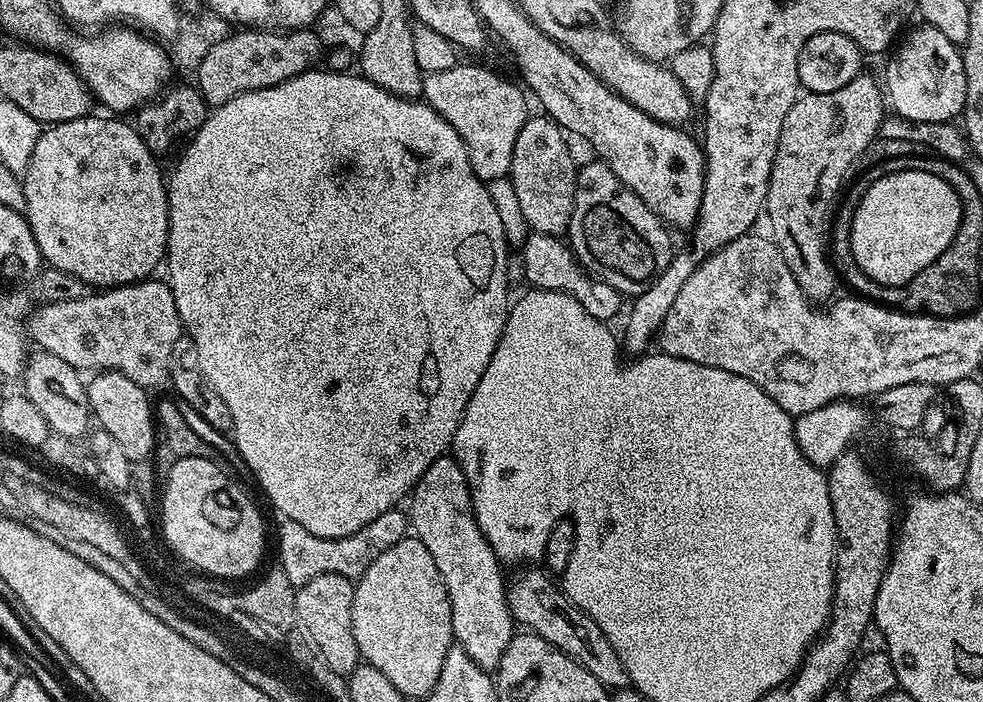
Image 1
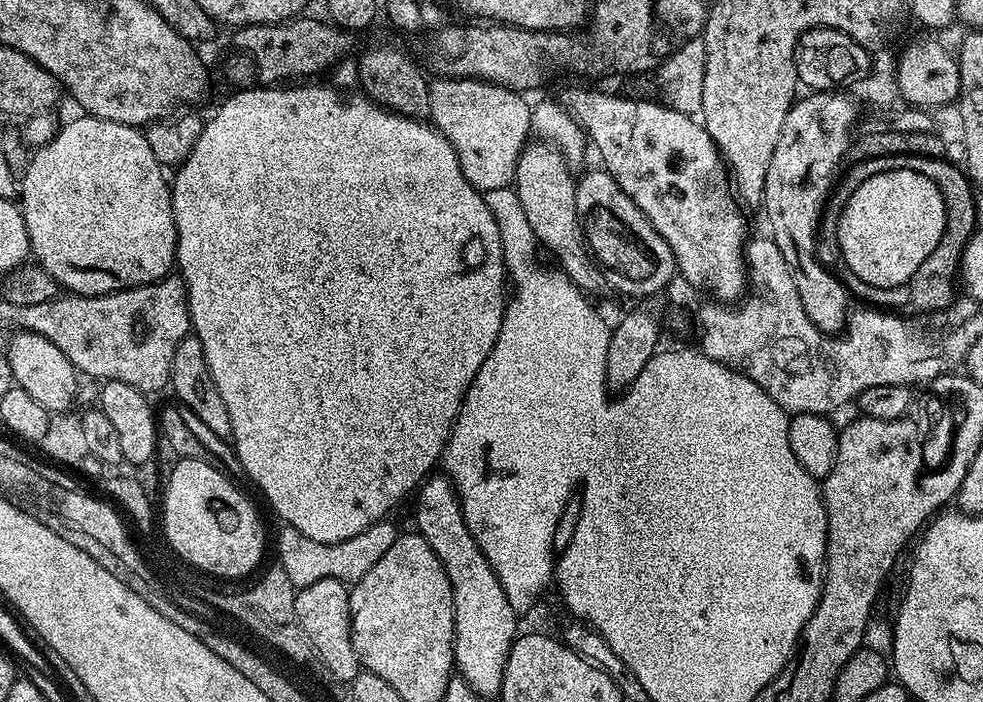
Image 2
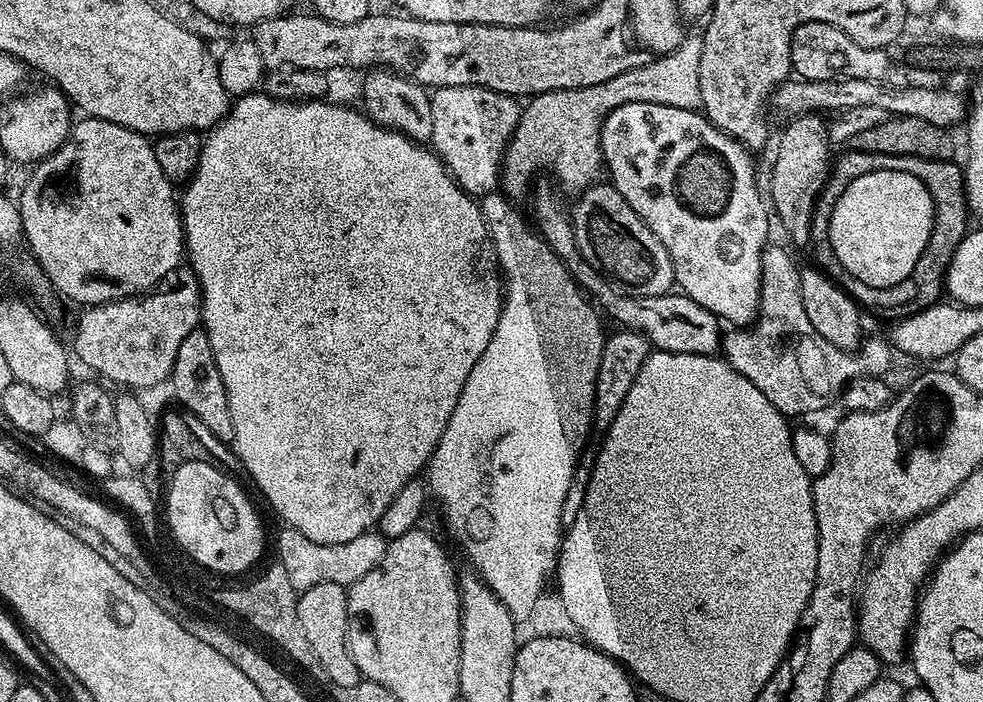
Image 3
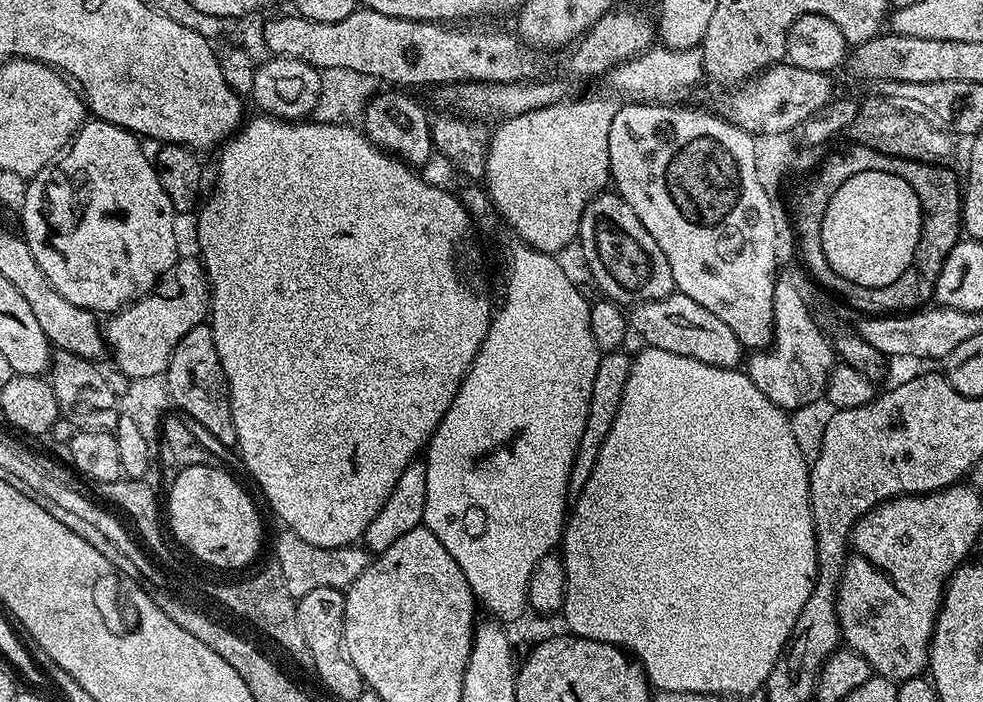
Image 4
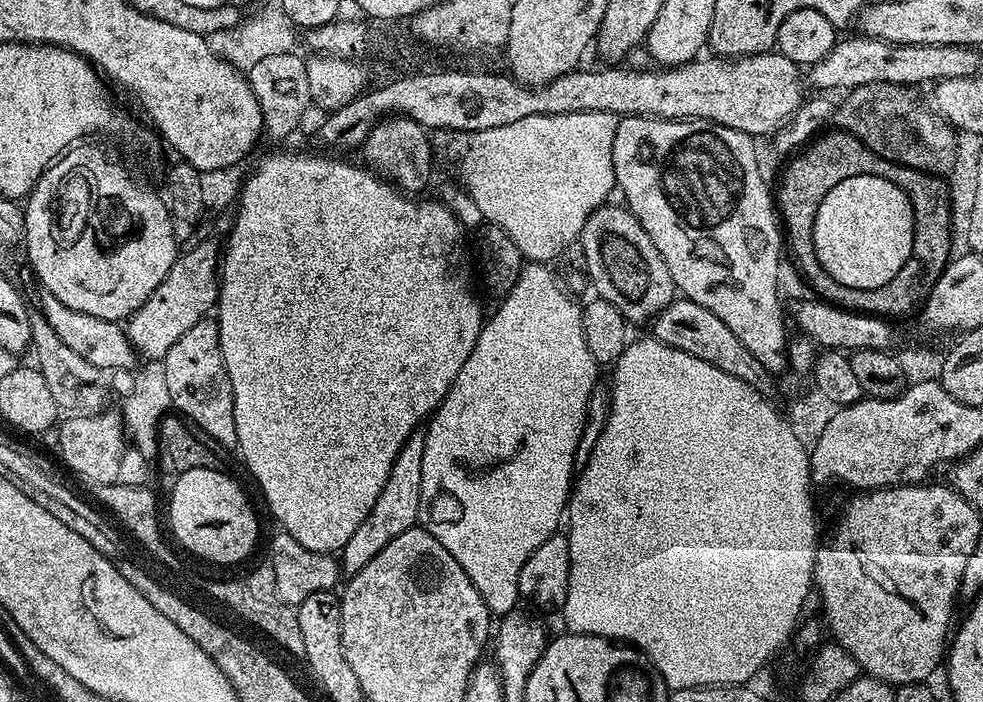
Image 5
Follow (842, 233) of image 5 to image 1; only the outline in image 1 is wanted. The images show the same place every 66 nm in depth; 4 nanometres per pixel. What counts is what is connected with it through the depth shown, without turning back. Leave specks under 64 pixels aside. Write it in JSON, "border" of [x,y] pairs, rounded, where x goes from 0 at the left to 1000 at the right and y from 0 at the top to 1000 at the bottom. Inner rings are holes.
{"border":[[[929,239],[900,244],[899,251],[893,254],[893,259],[882,264],[878,271],[880,274],[877,276],[874,275],[871,286],[871,298],[867,306],[867,321],[865,322],[865,356],[869,362],[869,373],[887,397],[889,405],[900,405],[903,410],[919,410],[935,387],[942,385],[942,379],[946,379],[955,365],[959,363],[960,358],[966,350],[966,345],[970,345],[970,339],[975,333],[975,322],[979,316],[979,288],[970,271],[970,265],[966,265],[966,259],[954,254],[954,248],[950,248],[949,245],[930,242]]]}

